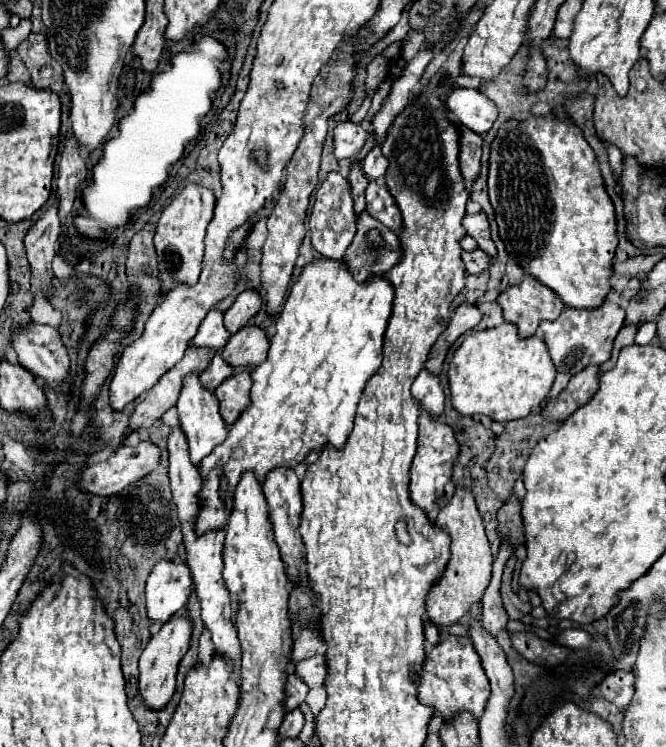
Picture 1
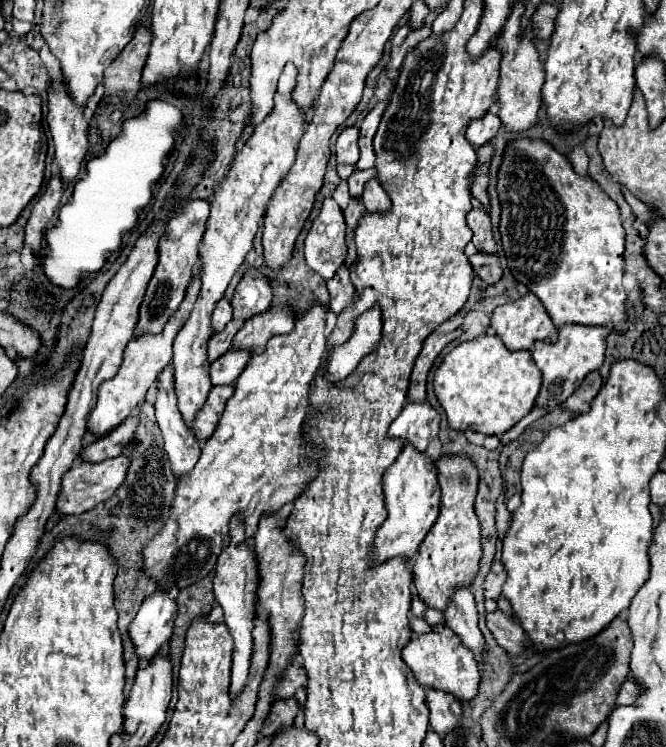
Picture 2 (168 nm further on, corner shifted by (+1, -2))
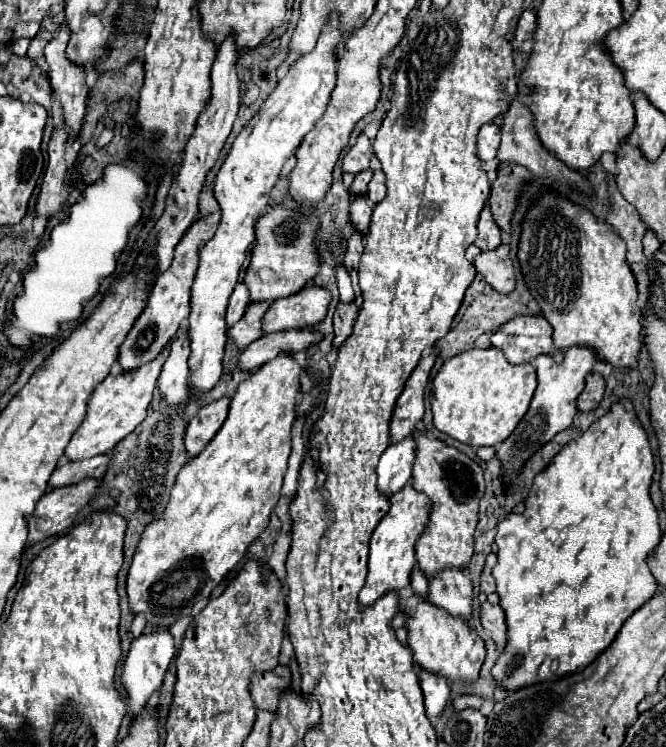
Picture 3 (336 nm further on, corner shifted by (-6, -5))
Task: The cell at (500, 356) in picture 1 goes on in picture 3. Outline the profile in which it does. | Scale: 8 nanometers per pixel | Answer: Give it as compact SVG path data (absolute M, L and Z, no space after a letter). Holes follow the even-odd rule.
M496 348L462 352L448 358L432 380L434 426L468 446L496 446L526 414L536 384L536 370L530 364L512 366Z

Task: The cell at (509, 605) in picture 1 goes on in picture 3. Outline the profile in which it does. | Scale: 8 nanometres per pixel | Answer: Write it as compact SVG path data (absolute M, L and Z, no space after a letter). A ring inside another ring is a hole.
M488 554L486 564L484 564L484 570L482 570L482 576L480 576L480 590L484 594L490 594L490 592L496 590L496 584L494 584L494 578L492 578L494 564L496 564L496 554Z

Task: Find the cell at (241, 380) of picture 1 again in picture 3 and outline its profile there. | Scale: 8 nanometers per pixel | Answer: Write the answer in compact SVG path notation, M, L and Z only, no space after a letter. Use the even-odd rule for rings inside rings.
M220 398L208 406L202 406L196 416L188 422L186 434L184 434L184 448L186 454L198 456L206 444L212 440L212 436L220 430L228 416L228 398Z

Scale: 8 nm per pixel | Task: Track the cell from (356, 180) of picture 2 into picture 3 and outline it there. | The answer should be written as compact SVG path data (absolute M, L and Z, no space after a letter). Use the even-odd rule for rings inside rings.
M354 196L352 204L350 204L350 224L356 232L360 232L362 236L368 234L368 226L370 226L370 216L372 216L372 208L366 204L364 196Z

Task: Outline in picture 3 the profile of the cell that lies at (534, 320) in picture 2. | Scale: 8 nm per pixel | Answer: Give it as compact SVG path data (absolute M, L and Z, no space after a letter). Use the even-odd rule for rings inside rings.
M516 316L490 338L492 348L504 352L510 364L524 364L540 354L562 362L564 352L554 348L552 326L542 316Z

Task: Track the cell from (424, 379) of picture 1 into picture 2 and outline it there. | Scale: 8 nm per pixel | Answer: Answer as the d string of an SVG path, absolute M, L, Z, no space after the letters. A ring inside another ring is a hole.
M413 401L403 407L389 427L389 435L401 437L417 451L425 451L429 441L439 433L439 411L425 401Z

